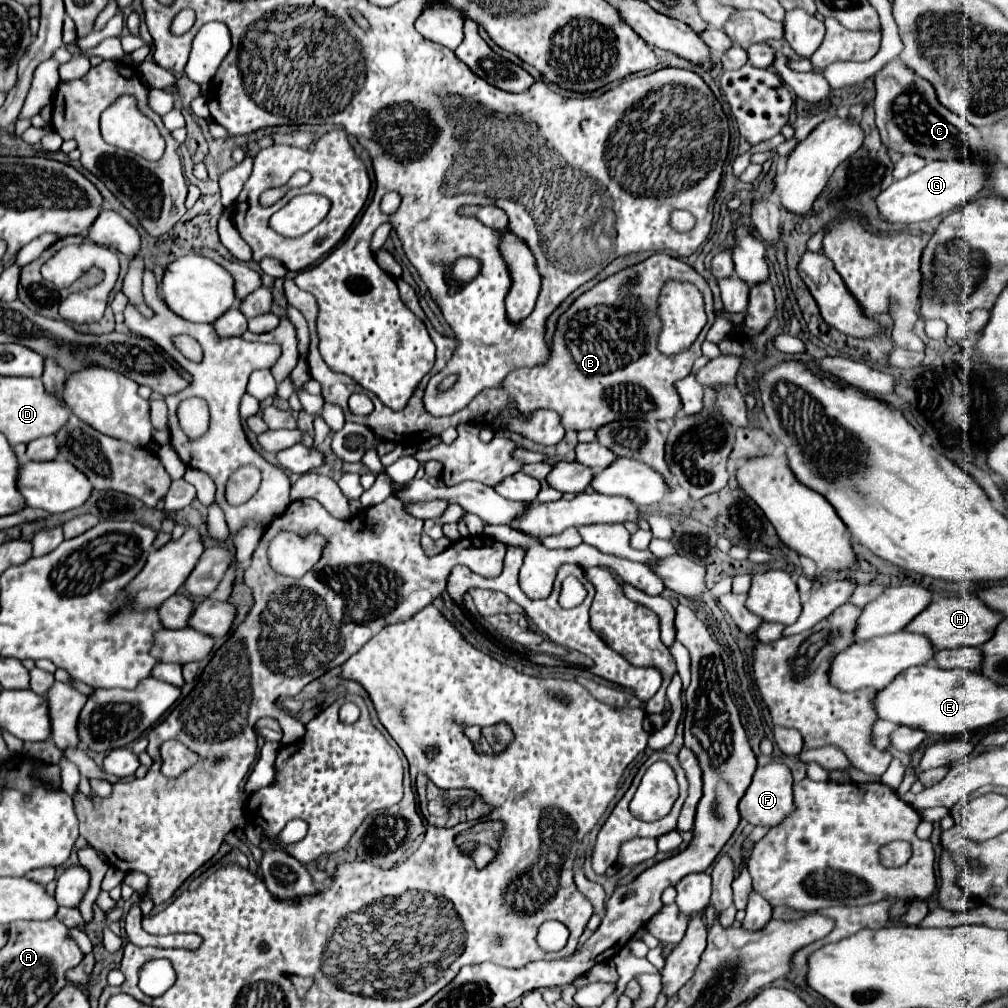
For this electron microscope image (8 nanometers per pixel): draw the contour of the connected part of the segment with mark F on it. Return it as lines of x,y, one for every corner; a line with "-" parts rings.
772,762
772,764
756,768
752,784
746,790
746,794
742,796
738,810
740,810
740,816
754,826
758,826
758,824
766,824
766,826
780,824
794,810
792,774
790,774
788,766
780,764
780,762

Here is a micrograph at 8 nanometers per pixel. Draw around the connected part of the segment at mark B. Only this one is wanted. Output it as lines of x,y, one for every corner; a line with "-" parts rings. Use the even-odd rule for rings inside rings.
652,254
650,258
624,268
606,280
598,282
594,288
586,290
580,294
570,308
558,318
556,332
554,332
554,342
552,342
552,352
544,364
532,366
532,368
518,368
510,372
504,378
504,384
500,388
490,388
482,390
462,410
454,412
452,416
444,418
432,418
424,404
422,404
422,394
424,394
424,380
410,398
408,406
400,412
388,410
376,394
364,390
358,386
350,376
332,372
320,352
318,352
318,334
316,334
316,316
318,316
318,306
316,300
310,292
300,290
292,278
284,280
284,292
288,306
300,310
304,318
308,320
310,328
310,352
308,352
308,366
310,366
310,376
320,382
322,386
322,396
330,404
338,404
348,422
358,422
368,426
374,434
378,434
384,440
396,442
400,446
418,446
422,442
414,442
414,436
420,438
432,438
440,436
442,430
458,424
478,424
486,426
492,424
492,420
508,406
514,404
514,408
520,414
532,414
540,408
554,410
560,416
560,424
566,430
598,430
600,426
614,422
614,420
624,420
624,418
636,418
636,420
668,420
674,418
676,412
680,410
680,396
676,396
674,382
682,380
690,374
692,364
698,356
702,356
702,342
708,332
708,328
714,324
714,310
712,310
712,292
708,288
708,282
692,268
690,264
682,262
680,258
674,258
670,254
-
666,280
684,280
692,282
698,286
698,290
704,294
706,302
706,314
708,314
708,324
686,352
680,352
676,356
664,356
656,348
656,336
660,332
660,318
656,314
658,308
658,296
-
354,392
364,392
368,398
374,402
374,410
368,416
356,416
348,408
348,398

